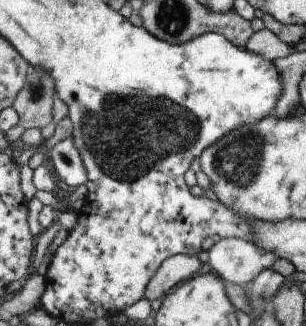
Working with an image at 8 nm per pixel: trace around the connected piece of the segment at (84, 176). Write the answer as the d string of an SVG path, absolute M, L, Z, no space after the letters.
M67 138L59 144L53 144L53 150L49 152L51 162L55 166L57 176L61 178L61 182L65 182L67 186L87 186L89 182L89 172L85 168L83 156L79 152L79 148L75 146L75 138Z

